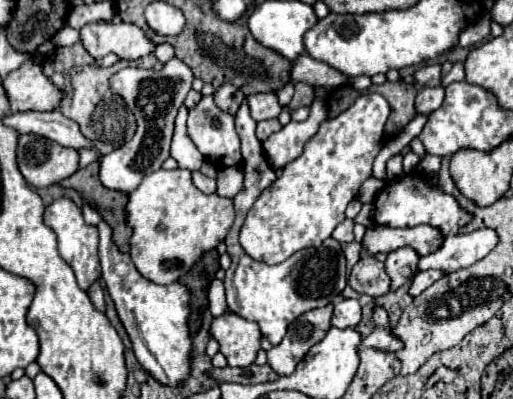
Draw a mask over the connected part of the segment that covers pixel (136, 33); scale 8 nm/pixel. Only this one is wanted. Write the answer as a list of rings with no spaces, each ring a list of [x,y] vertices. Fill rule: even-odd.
[[[107,21],[83,25],[79,29],[79,37],[85,51],[97,61],[103,59],[107,53],[115,53],[119,59],[133,61],[153,53],[155,49],[155,43],[151,43],[137,25],[125,21],[119,25]]]

